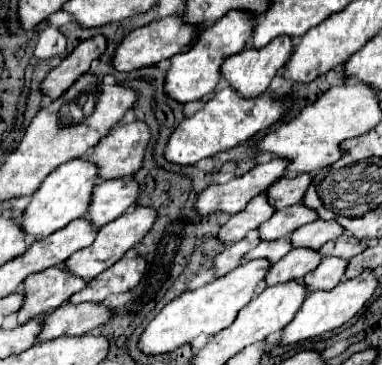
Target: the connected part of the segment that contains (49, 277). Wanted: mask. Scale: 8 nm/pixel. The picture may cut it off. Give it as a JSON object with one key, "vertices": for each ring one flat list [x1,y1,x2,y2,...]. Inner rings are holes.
{"vertices":[[48,267,40,273,34,273,24,281,24,305,18,311,18,323,26,323,28,319,42,317,54,309,58,309,64,301,70,299,72,293,84,289,88,281,76,277,66,271,66,267]]}

